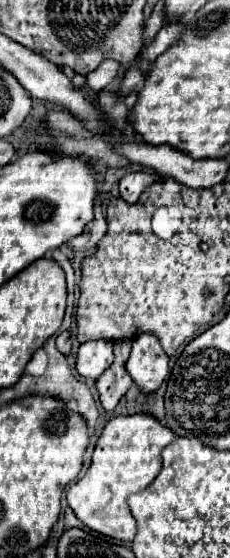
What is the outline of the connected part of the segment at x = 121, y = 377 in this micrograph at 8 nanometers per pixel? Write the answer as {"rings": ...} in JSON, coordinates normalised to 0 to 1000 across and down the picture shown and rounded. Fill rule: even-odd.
{"rings":[[[513,609],[496,616],[496,649],[487,656],[417,681],[417,699],[443,720],[443,731],[478,742],[522,713],[574,692],[574,677],[548,667],[548,645],[565,638],[574,609]]]}

